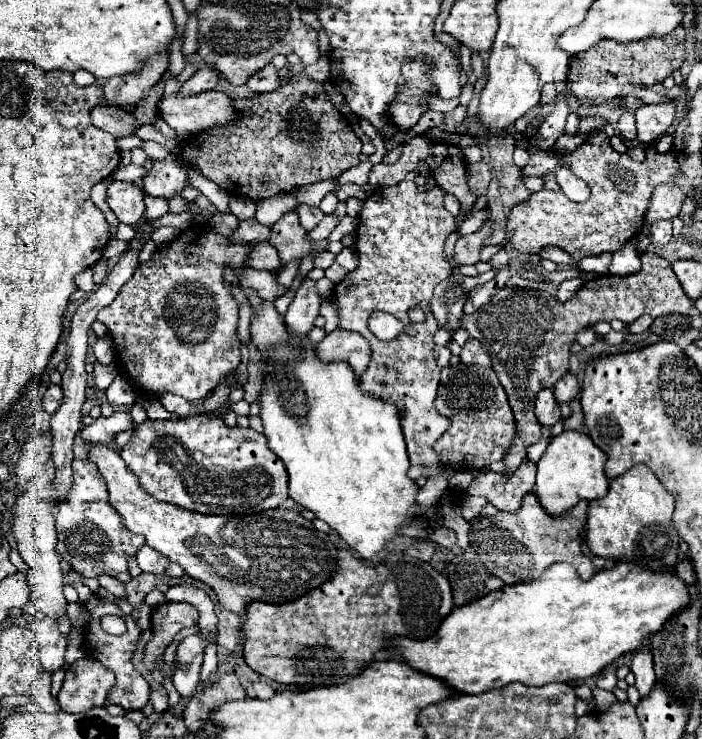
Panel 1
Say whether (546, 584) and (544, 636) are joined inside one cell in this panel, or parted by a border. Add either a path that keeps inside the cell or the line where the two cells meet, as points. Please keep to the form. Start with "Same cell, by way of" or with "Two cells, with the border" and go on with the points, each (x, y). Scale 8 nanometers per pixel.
Same cell, by way of (539, 610)

